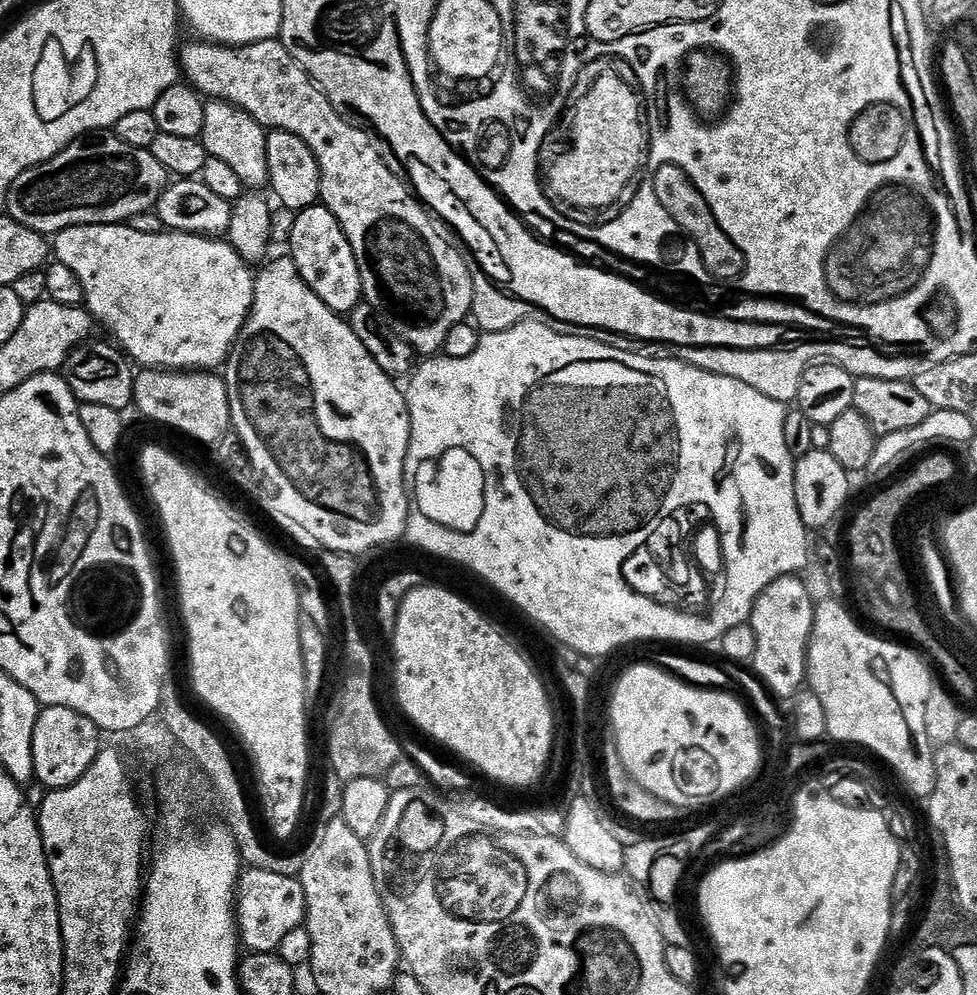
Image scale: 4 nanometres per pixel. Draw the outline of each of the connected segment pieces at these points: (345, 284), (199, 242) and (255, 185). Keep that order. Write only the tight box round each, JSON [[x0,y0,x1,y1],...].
[[289,204,363,315],[54,224,256,372],[200,99,270,190]]

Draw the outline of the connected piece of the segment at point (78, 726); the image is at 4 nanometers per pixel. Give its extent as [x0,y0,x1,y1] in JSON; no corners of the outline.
[32,706,102,790]

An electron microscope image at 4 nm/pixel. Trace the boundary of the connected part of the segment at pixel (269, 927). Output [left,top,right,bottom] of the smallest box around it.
[236,868,307,953]

